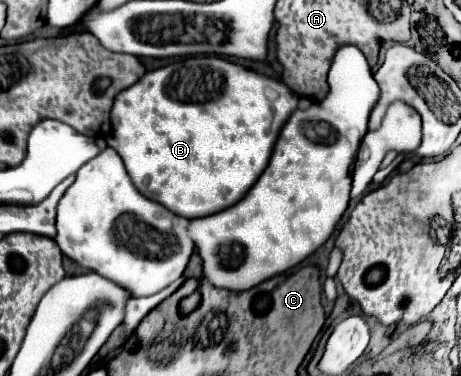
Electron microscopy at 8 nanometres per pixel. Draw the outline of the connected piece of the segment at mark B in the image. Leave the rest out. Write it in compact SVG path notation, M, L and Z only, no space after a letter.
M208 55L208 57L188 57L188 59L182 59L182 61L176 61L176 63L170 63L166 67L160 67L160 69L154 69L154 71L148 71L138 83L134 83L132 87L120 91L114 99L114 107L110 112L111 131L105 137L108 147L116 149L116 153L122 157L124 165L126 165L126 171L134 183L134 187L148 199L164 205L166 209L170 209L172 213L180 215L180 217L186 217L186 219L200 219L200 217L208 217L208 215L214 215L214 213L220 213L232 205L236 205L240 201L240 197L244 197L250 187L258 181L258 177L262 175L262 171L266 169L268 161L270 161L270 155L272 155L272 149L274 149L274 143L280 135L280 129L282 125L288 121L288 117L292 115L292 111L296 109L298 105L298 97L282 83L282 81L276 81L268 75L262 75L262 73L256 73L256 71L250 71L250 69L244 69L242 65L236 65L236 63L230 63L222 57L214 57L214 55Z

